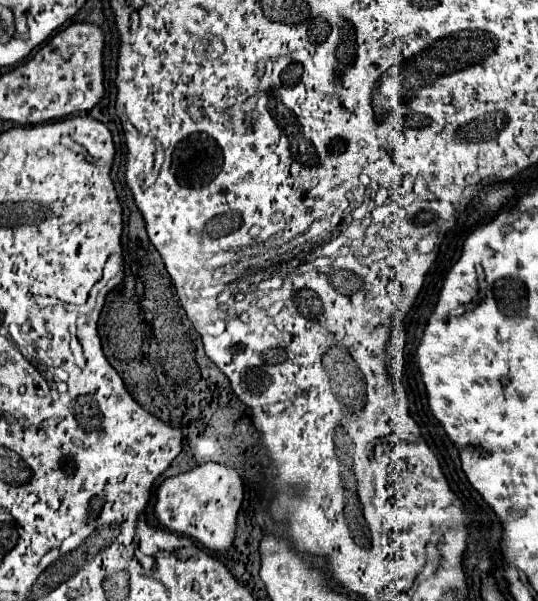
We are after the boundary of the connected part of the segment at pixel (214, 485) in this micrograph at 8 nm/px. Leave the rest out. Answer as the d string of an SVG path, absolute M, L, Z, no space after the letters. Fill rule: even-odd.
M209 462L185 474L165 480L157 488L155 516L167 530L185 534L201 542L209 550L227 550L233 544L235 520L241 500L243 500L243 482L237 470L217 462Z

